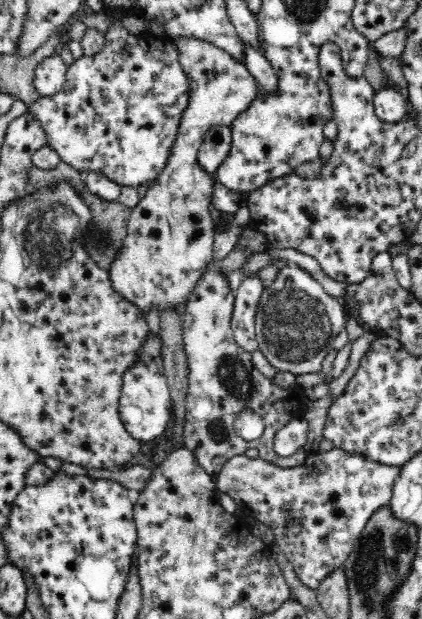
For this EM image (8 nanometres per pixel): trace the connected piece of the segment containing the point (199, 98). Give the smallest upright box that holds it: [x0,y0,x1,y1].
[107,38,260,319]

